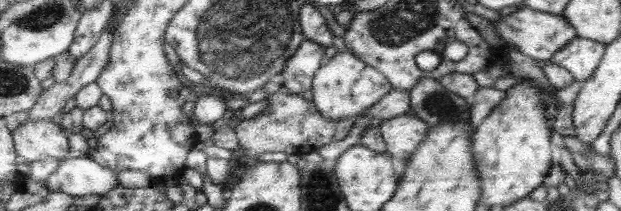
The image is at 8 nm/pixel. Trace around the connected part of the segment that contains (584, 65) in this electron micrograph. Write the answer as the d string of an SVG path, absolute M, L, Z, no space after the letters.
M576 36L574 39L570 39L564 47L560 47L559 51L554 52L548 61L538 60L536 65L537 67L542 67L544 63L559 65L571 73L579 84L590 77L590 74L596 69L604 53L604 47L602 43Z

